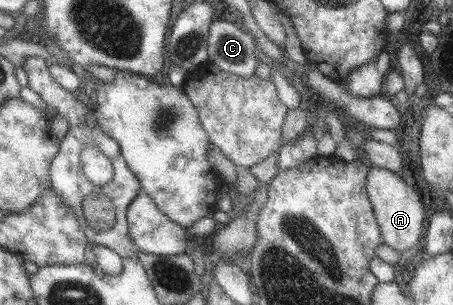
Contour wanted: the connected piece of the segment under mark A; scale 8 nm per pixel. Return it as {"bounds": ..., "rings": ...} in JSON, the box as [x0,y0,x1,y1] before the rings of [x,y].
{"bounds":[365,165,425,255],"rings":[[[373,165],[368,167],[365,189],[383,244],[393,248],[398,255],[415,245],[421,237],[421,229],[423,229],[421,221],[425,211],[417,189],[411,183],[401,181],[397,173]]]}

